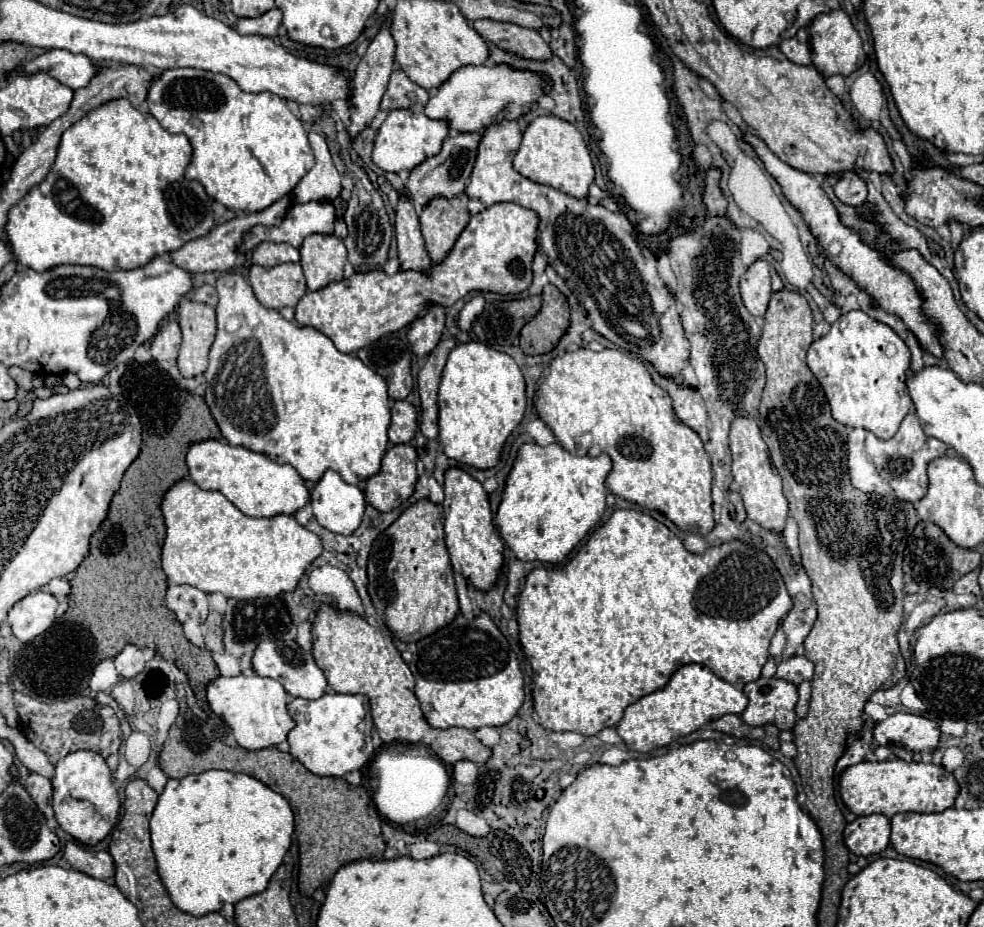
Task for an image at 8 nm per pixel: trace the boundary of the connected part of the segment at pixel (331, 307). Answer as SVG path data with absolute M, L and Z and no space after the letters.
M495 203L469 219L467 227L461 231L459 239L455 241L447 257L441 263L433 263L429 271L399 269L395 275L387 275L385 271L353 273L351 277L333 281L319 291L307 291L295 307L295 321L299 325L311 325L319 329L321 333L325 333L339 351L357 353L361 347L367 347L379 337L411 325L415 319L423 317L431 305L451 307L455 301L463 299L471 291L491 291L491 293L501 293L501 295L521 293L531 285L531 279L533 279L531 261L537 251L537 243L535 243L537 221L539 217L531 209L525 209L515 203Z

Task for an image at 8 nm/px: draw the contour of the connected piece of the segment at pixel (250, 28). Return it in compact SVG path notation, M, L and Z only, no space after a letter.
M271 9L259 17L245 17L239 19L237 31L241 35L263 35L263 37L277 37L281 27L283 13L279 9Z

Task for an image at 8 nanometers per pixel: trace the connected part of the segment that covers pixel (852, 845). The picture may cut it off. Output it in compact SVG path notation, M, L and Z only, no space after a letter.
M863 815L847 823L843 831L845 845L851 853L869 857L881 853L889 843L889 819L885 815Z

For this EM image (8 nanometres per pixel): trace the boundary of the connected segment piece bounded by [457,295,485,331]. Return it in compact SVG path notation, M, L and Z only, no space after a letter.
M475 295L471 301L467 301L465 307L463 307L461 313L459 313L459 319L457 319L459 329L461 329L461 331L469 331L471 325L473 325L473 321L475 321L475 317L481 315L483 307L485 307L485 299L483 299L481 295Z

